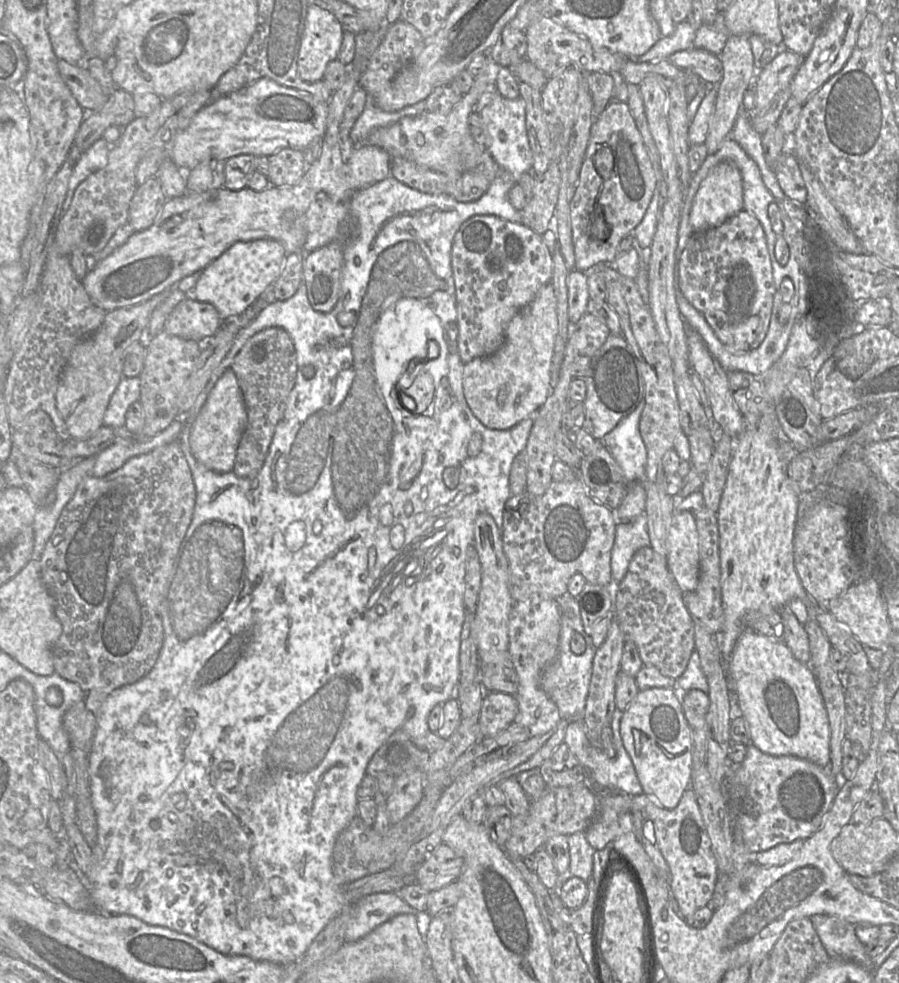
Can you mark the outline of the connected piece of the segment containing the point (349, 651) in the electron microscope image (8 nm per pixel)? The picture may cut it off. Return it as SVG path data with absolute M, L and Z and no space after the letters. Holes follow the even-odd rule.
M497 92L493 101L482 109L479 115L488 131L488 146L486 146L486 148L491 157L498 164L501 173L495 177L490 183L487 191L478 200L473 202L459 202L449 195L423 193L404 185L391 176L368 188L354 191L347 200L341 202L341 205L349 206L350 220L343 226L345 234L343 251L344 260L341 274L340 296L335 307L328 313L315 311L309 303L307 290L304 284L300 285L297 292L291 298L285 301L274 301L268 304L247 326L238 331L227 355L214 369L208 383L197 396L194 405L184 416L178 416L167 429L147 441L139 442L132 437L117 438L112 445L94 456L95 462L93 466L93 476L103 477L122 467L125 462L132 457L149 453L157 447L178 441L181 452L190 468L196 490L196 500L192 520L179 548L168 592L168 606L165 607L162 615L163 643L159 656L153 668L143 678L132 684L119 687L110 693L100 706L97 713L97 726L94 733L92 748L89 753L89 791L97 821L97 839L95 845L91 848L94 856L94 864L96 866L96 878L90 882L90 895L94 909L98 912L105 914L130 915L138 918L146 924L169 928L176 932L188 935L224 955L247 956L257 961L268 961L284 966L291 964L302 957L319 933L333 919L345 911L352 911L345 933L345 943L351 943L362 939L376 927L396 915L407 913L417 914L412 907L400 898L398 893L374 893L363 897L352 906L348 905L344 897L345 886L340 885L333 876L332 852L338 835L357 815L358 799L356 797L356 789L362 777L366 775L365 769L374 752L398 729L402 729L417 747L424 748L425 737L428 732L430 732L428 727L428 716L431 710L436 705L443 704L447 700L454 698L460 678L460 642L462 628L467 614L463 600L465 590L465 564L467 552L469 548L473 546L474 522L477 515L487 513L492 516L502 535L504 506L506 501L512 496L509 487L511 466L516 455L525 450L534 422L533 417L528 417L508 430L493 430L487 428L474 416L466 402L463 392L464 363L460 357L458 348L456 289L451 265L453 240L463 222L475 215L495 215L514 223L523 223L521 212L515 209L509 200L509 191L512 186L518 182L518 178L523 173L531 172L534 162L533 152L530 147L526 128L526 103L521 97L508 99ZM271 327L279 327L287 331L294 343L298 366L295 385L289 394L283 417L276 426L268 454L260 471L255 476L248 478L240 478L234 472L217 473L202 465L194 457L190 448L191 428L185 425L190 423L197 414L200 414L210 391L213 389L219 378L230 369L235 356L241 350L243 345L255 334ZM430 340L436 341L440 346L440 351L437 357L429 356L427 353L427 344ZM412 362L414 367L416 367L416 373L421 371L427 372L434 382L434 400L423 412L410 411L408 400L405 401L405 407L400 407L394 401L394 395L397 393L397 383L405 374L409 364L412 368Z

